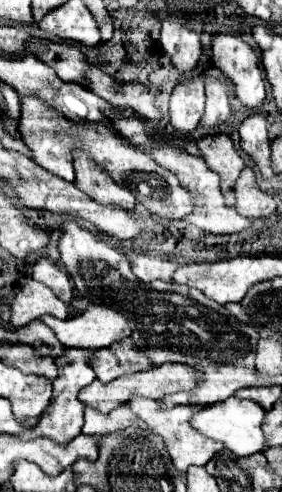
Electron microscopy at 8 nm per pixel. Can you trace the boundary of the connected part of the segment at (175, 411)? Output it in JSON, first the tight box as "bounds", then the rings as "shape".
{"bounds":[130,398,224,476],"shape":[[[132,398],[130,402],[130,408],[132,412],[144,420],[150,430],[154,434],[158,434],[164,444],[166,444],[166,450],[170,452],[170,458],[176,466],[176,470],[184,476],[188,466],[206,466],[210,462],[210,458],[220,452],[224,446],[220,442],[214,442],[212,438],[206,438],[202,434],[198,434],[192,426],[190,426],[190,418],[194,412],[200,410],[200,406],[174,406],[174,408],[160,408],[160,404],[156,400],[148,400],[148,398]]]}

